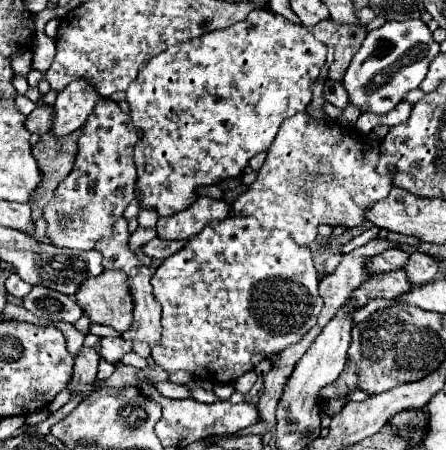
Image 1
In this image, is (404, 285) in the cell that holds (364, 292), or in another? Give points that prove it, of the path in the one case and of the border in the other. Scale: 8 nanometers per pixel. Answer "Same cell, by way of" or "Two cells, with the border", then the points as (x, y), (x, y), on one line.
Same cell, by way of (368, 290)

